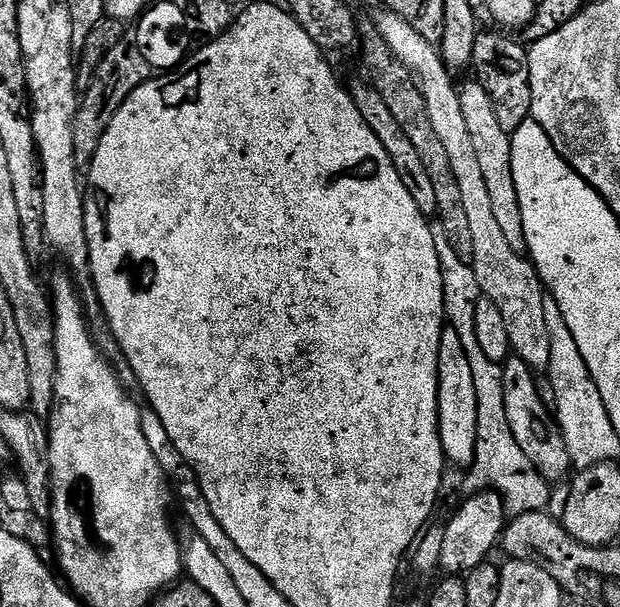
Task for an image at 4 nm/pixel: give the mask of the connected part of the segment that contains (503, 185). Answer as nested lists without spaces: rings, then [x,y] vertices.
[[[478,82],[462,85],[459,93],[461,110],[465,114],[465,123],[469,126],[469,135],[473,137],[473,147],[485,177],[485,187],[493,206],[495,221],[501,225],[501,231],[513,250],[526,253],[525,226],[521,222],[521,202],[517,202],[517,186],[513,182],[513,158],[511,157],[511,133],[501,130],[501,122],[497,122],[497,110],[493,110],[493,102],[489,94]]]

